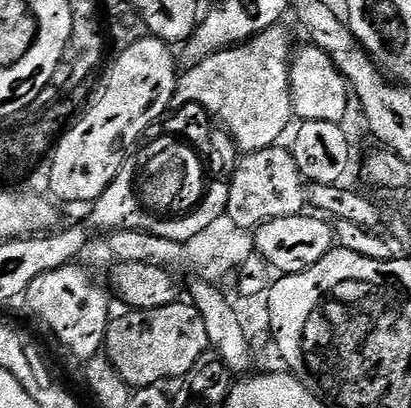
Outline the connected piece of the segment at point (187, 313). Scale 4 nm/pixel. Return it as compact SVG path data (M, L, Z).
M177 300L168 307L159 309L130 309L123 317L115 316L106 328L104 353L114 365L115 371L121 377L129 379L131 390L158 387L163 384L161 381L166 381L169 377L190 375L197 360L211 348L208 327L204 325L200 311L193 303L182 304L181 300Z

